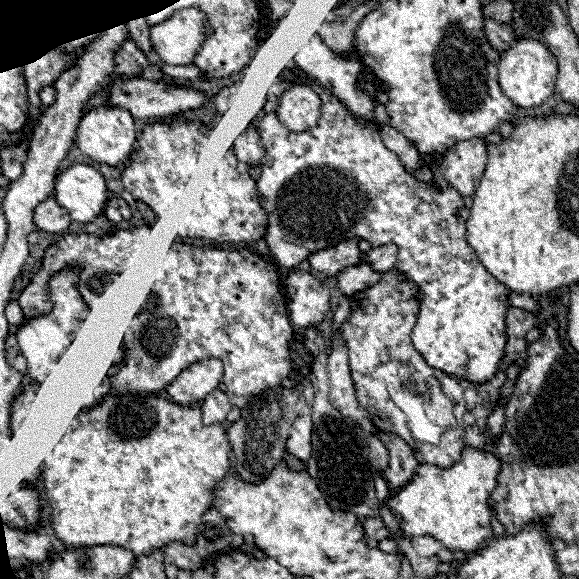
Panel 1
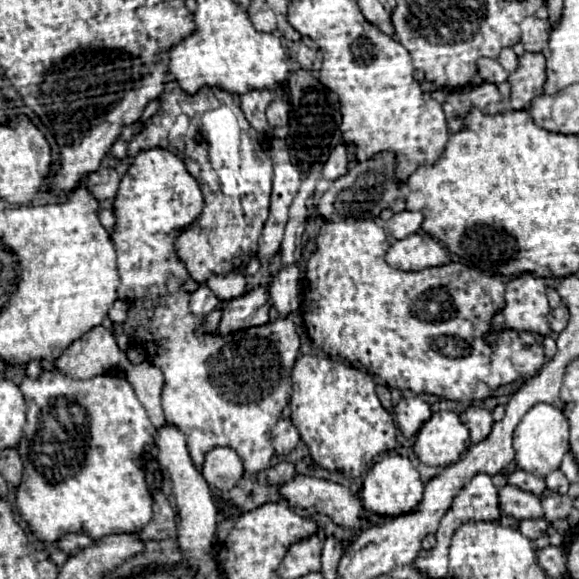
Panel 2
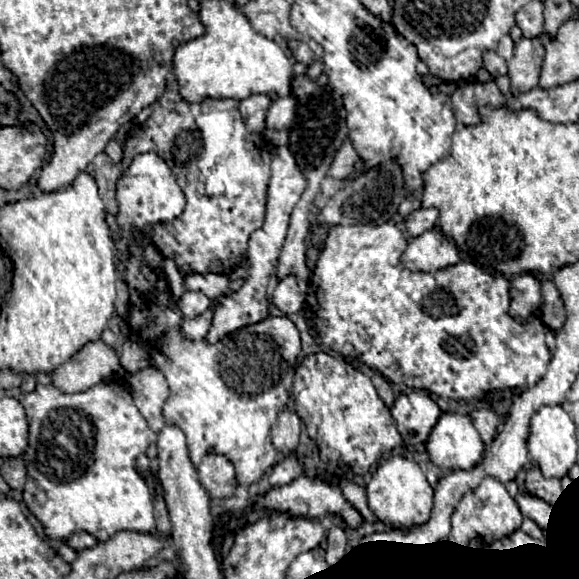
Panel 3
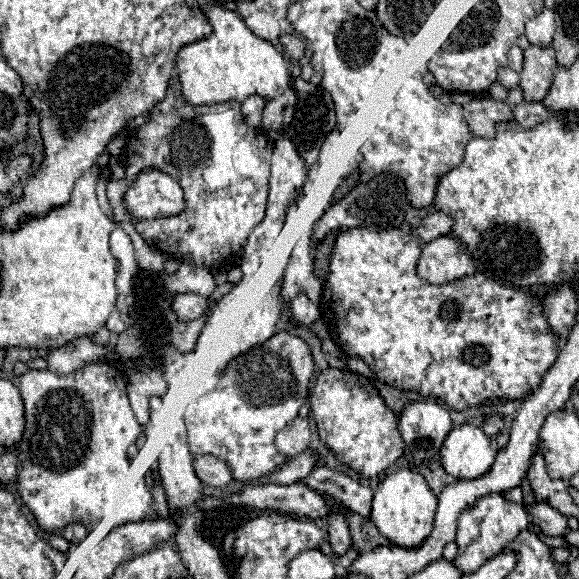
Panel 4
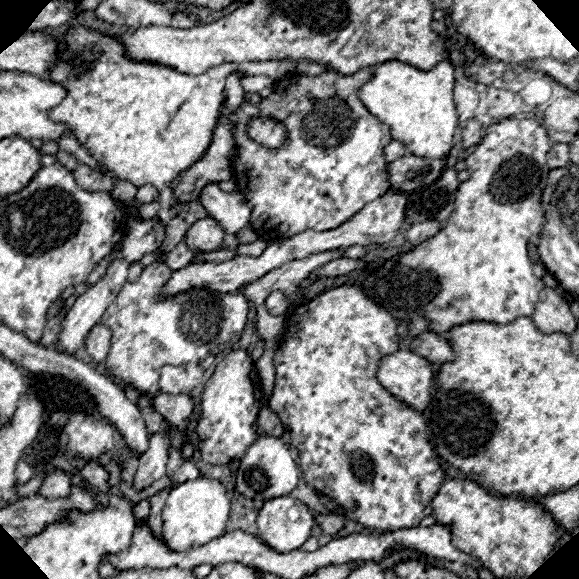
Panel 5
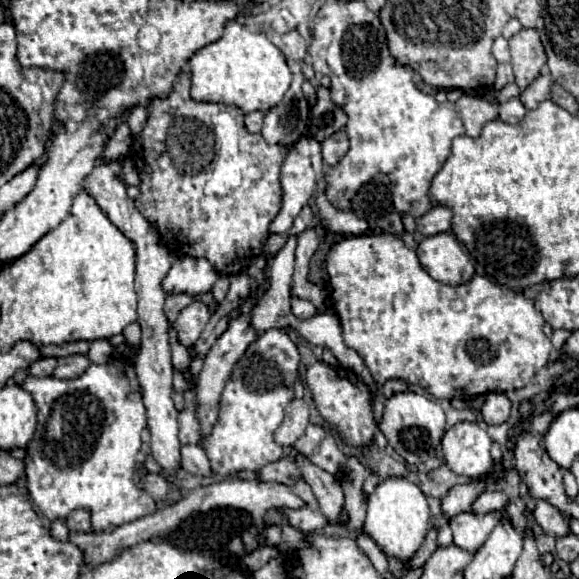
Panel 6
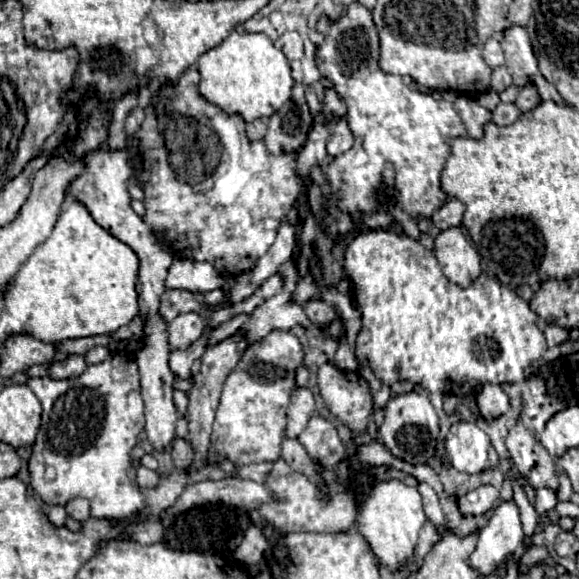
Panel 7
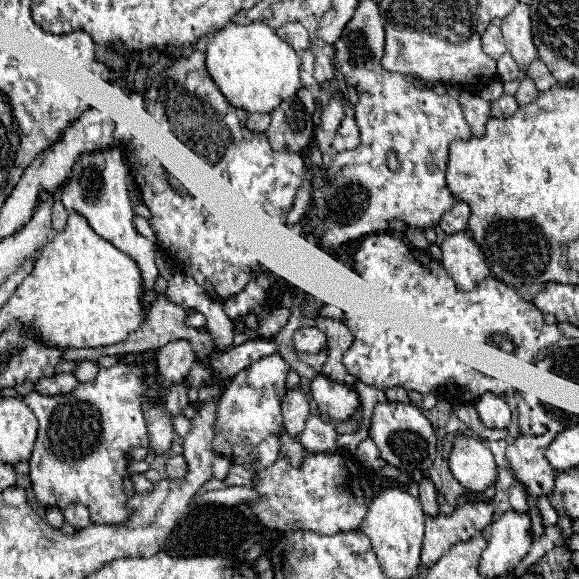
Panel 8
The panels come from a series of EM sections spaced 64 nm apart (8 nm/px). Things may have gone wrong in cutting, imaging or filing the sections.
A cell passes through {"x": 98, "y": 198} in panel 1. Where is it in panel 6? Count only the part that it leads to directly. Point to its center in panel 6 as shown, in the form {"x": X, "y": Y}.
{"x": 467, "y": 447}

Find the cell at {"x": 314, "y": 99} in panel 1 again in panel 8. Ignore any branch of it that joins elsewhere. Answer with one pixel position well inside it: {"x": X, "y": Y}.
{"x": 176, "y": 467}

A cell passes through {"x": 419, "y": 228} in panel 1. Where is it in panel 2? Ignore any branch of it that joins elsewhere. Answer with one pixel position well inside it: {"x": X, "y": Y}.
{"x": 228, "y": 390}

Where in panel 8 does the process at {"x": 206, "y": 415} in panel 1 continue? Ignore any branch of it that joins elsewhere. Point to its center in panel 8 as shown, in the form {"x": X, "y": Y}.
{"x": 457, "y": 220}

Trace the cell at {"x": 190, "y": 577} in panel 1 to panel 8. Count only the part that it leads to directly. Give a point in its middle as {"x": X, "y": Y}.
{"x": 507, "y": 70}

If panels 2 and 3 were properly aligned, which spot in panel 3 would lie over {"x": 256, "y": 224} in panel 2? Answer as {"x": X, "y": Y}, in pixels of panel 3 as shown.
{"x": 246, "y": 228}

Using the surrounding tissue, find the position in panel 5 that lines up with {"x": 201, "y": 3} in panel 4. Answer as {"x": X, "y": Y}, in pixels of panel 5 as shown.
{"x": 440, "y": 39}

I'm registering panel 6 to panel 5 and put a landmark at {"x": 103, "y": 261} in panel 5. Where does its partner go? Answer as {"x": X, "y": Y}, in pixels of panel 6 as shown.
{"x": 141, "y": 411}

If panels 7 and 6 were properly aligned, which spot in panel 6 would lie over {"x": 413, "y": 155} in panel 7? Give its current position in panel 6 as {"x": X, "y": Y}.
{"x": 409, "y": 162}

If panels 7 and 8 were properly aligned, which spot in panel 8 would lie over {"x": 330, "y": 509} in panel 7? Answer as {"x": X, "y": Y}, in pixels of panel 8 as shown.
{"x": 332, "y": 508}

